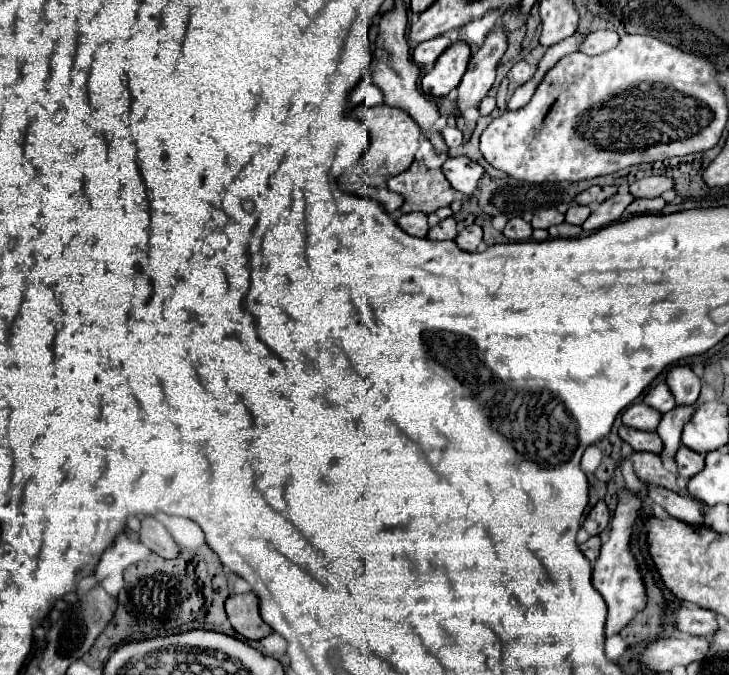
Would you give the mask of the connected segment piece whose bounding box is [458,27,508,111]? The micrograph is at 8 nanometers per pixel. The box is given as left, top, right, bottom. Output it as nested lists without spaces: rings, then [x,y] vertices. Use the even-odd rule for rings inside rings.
[[[492,27],[482,43],[482,47],[472,55],[468,63],[468,71],[464,73],[460,85],[458,85],[458,105],[460,111],[466,107],[478,105],[486,93],[490,91],[494,77],[496,77],[496,67],[502,55],[508,49],[508,39],[506,31],[502,27]]]

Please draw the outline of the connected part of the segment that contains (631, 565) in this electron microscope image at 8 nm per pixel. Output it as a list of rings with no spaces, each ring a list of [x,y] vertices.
[[[622,491],[620,495],[620,503],[616,507],[616,513],[610,521],[610,537],[608,541],[602,545],[600,557],[594,563],[594,571],[592,571],[592,585],[596,587],[596,591],[604,597],[606,607],[608,607],[608,615],[606,615],[606,625],[604,625],[604,633],[606,637],[612,637],[616,633],[620,633],[622,627],[628,625],[628,621],[644,609],[646,605],[646,589],[644,589],[644,581],[640,577],[638,571],[638,563],[630,553],[630,535],[632,535],[632,525],[636,521],[636,517],[640,515],[640,503],[642,497],[634,497],[628,491]]]

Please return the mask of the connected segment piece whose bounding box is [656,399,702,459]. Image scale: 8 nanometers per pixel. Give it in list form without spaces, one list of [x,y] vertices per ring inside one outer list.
[[[698,399],[692,405],[680,405],[674,407],[670,413],[664,413],[656,433],[662,437],[664,441],[664,451],[662,451],[662,459],[666,457],[674,457],[678,445],[680,445],[680,435],[682,435],[682,427],[686,425],[686,421],[690,421],[692,413],[696,411],[696,407],[702,403],[702,399]]]

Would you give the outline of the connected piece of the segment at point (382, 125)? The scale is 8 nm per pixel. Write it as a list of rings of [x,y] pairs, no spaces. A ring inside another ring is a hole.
[[[382,103],[382,105],[376,105],[376,107],[356,107],[350,115],[362,119],[368,125],[368,129],[370,129],[370,145],[366,147],[358,169],[354,173],[348,173],[348,177],[346,177],[348,183],[358,181],[358,177],[366,169],[376,171],[380,177],[384,175],[386,181],[388,181],[390,177],[400,175],[402,171],[406,171],[412,165],[414,155],[416,155],[416,151],[420,147],[420,127],[414,123],[412,117],[408,117],[408,113],[404,109],[390,107],[390,105]]]

